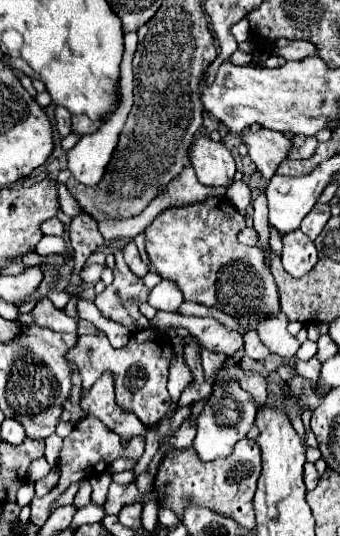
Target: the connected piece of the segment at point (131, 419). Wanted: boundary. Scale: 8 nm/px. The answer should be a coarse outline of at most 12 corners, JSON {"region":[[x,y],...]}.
{"region":[[104,374],[84,396],[82,410],[96,414],[128,440],[146,436],[144,424],[114,400]]}

